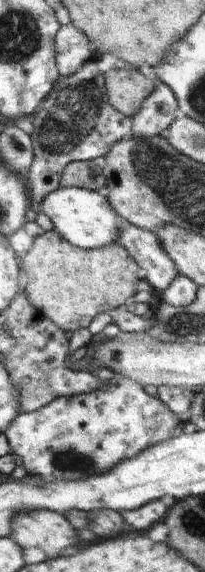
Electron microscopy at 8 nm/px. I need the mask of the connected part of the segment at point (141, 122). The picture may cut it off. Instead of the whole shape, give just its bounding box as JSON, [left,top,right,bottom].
[131,84,179,138]

